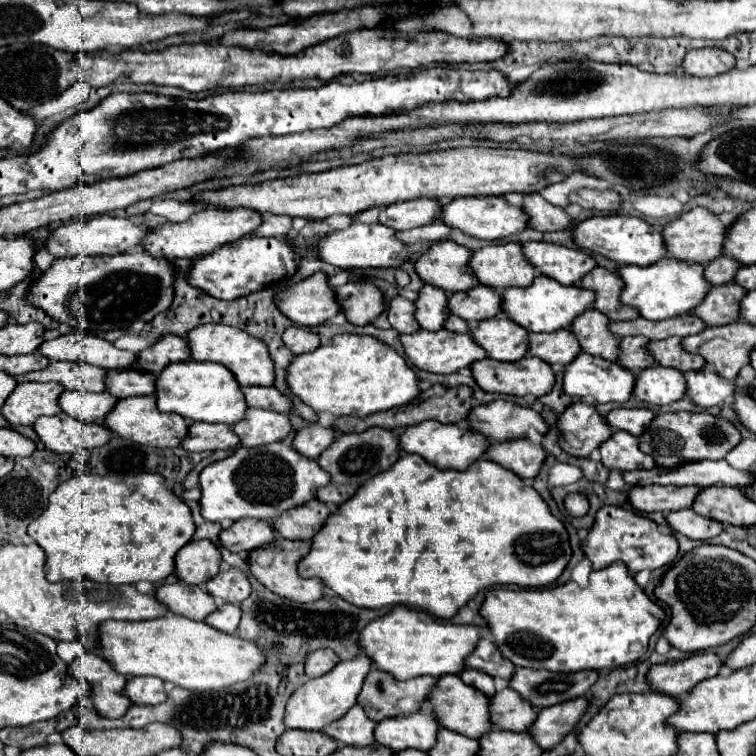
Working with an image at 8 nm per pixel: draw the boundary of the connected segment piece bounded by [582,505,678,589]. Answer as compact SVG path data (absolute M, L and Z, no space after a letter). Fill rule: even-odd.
M608 505L596 513L596 521L592 525L590 535L584 539L582 549L584 549L586 557L592 561L594 569L604 569L614 561L624 561L628 565L628 569L632 573L636 573L634 575L636 583L644 589L650 579L650 571L670 565L674 561L674 557L678 553L678 541L672 533L662 533L652 519L638 515L624 507ZM642 569L650 569L650 571L642 571Z

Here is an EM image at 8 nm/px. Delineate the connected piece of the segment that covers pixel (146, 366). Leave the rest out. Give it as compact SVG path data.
M164 335L158 343L154 343L146 351L140 351L138 355L140 355L138 365L144 371L154 373L154 375L158 375L170 363L188 361L192 357L188 341L182 339L182 337L176 337L176 335Z

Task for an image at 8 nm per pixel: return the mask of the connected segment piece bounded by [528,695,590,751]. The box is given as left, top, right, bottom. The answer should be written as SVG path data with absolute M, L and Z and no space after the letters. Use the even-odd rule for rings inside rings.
M576 697L568 703L558 703L556 707L540 709L534 725L528 733L536 739L536 743L546 751L558 745L580 721L580 717L588 711L590 697Z

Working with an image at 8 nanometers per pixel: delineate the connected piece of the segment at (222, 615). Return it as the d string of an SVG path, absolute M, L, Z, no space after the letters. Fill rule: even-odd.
M222 603L212 615L206 617L206 623L212 625L214 629L224 631L224 633L236 633L240 617L242 617L242 609L238 605Z

